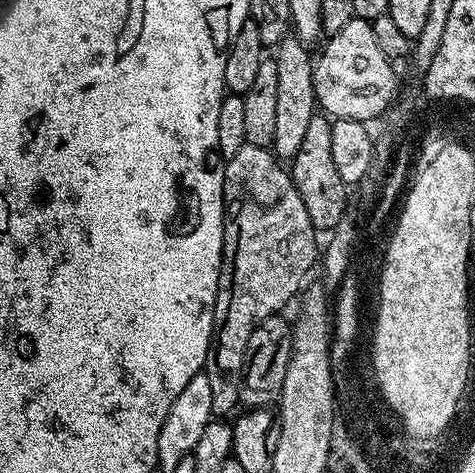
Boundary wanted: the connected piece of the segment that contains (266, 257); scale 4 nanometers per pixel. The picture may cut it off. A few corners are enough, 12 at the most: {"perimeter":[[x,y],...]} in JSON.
{"perimeter":[[246,142],[224,164],[224,260],[203,366],[240,404],[250,334],[317,267],[289,169]]}

